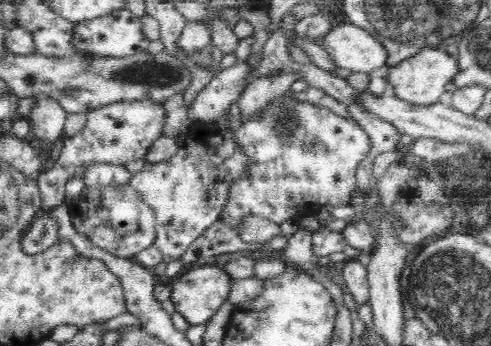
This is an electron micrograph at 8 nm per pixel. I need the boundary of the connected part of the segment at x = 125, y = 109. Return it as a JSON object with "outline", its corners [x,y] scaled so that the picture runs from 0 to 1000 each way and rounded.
{"outline":[[[281,295],[281,301],[236,301],[216,312],[189,318],[177,329],[177,361],[167,382],[130,405],[124,442],[104,486],[88,491],[71,514],[73,540],[81,552],[86,590],[65,639],[49,656],[41,676],[41,694],[59,673],[67,647],[86,630],[98,610],[141,581],[132,538],[147,512],[163,512],[163,488],[191,468],[226,477],[253,477],[267,462],[295,457],[297,439],[310,413],[328,393],[336,355],[334,312],[305,295]]]}

